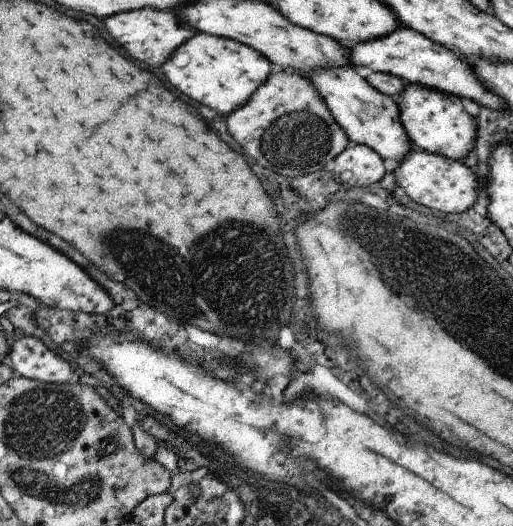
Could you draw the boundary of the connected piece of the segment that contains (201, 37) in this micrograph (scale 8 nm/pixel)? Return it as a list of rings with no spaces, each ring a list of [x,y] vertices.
[[[198,32],[182,47],[176,49],[164,65],[166,79],[188,97],[216,109],[222,115],[243,108],[255,91],[271,75],[270,61],[259,50],[232,38],[218,37]]]

